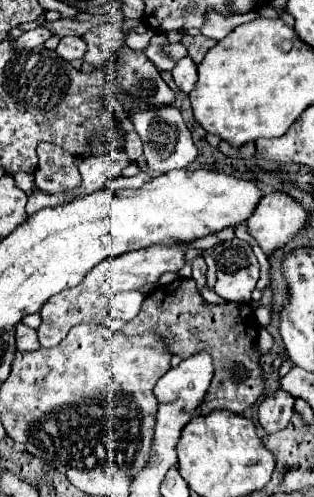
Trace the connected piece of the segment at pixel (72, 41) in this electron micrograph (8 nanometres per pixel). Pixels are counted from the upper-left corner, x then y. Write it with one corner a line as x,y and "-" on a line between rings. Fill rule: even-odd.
61,37
59,45
55,47
55,53
65,61
73,61
73,59
83,59
85,49
87,43
81,37

